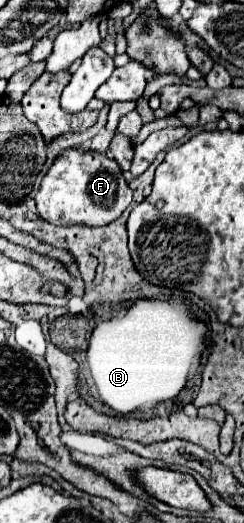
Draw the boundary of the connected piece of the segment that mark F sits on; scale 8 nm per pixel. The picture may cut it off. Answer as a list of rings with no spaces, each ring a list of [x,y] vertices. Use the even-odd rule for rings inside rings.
[[[68,147],[54,159],[36,193],[38,213],[56,225],[108,225],[118,219],[130,203],[132,189],[128,187],[120,165],[100,151],[80,151],[78,147]]]

